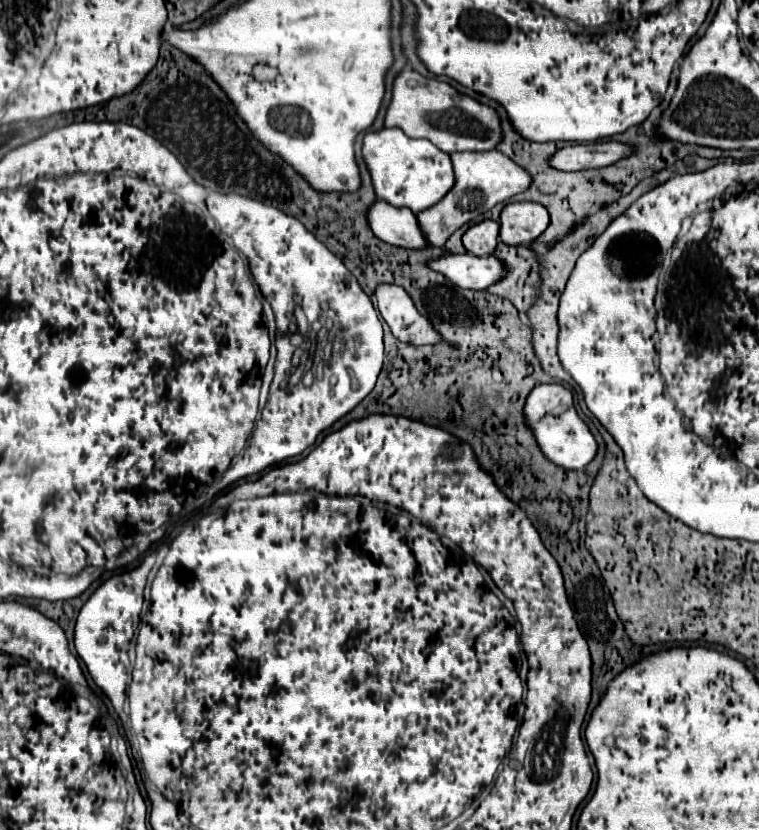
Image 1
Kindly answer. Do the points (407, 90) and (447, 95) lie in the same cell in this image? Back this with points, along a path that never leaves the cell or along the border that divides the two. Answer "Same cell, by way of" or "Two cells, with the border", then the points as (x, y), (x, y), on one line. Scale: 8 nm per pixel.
Same cell, by way of (440, 97)

